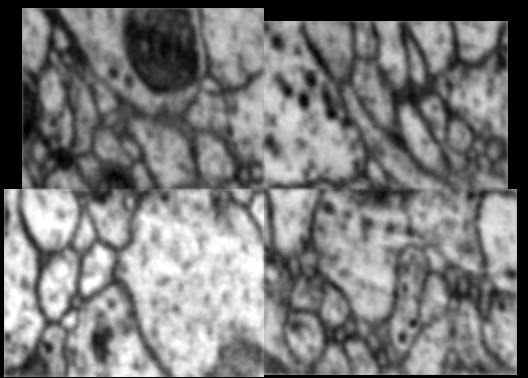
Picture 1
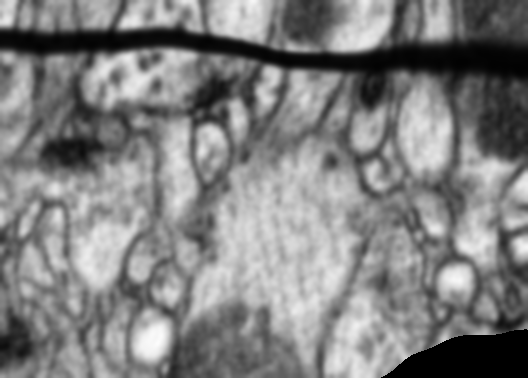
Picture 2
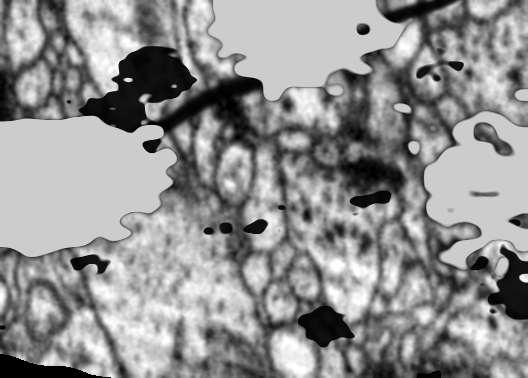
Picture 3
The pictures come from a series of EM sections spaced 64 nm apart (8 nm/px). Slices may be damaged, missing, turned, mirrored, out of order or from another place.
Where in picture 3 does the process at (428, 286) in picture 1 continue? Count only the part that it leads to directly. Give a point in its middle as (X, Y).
(414, 289)

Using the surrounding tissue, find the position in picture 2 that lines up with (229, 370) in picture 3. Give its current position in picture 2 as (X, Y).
(216, 359)

